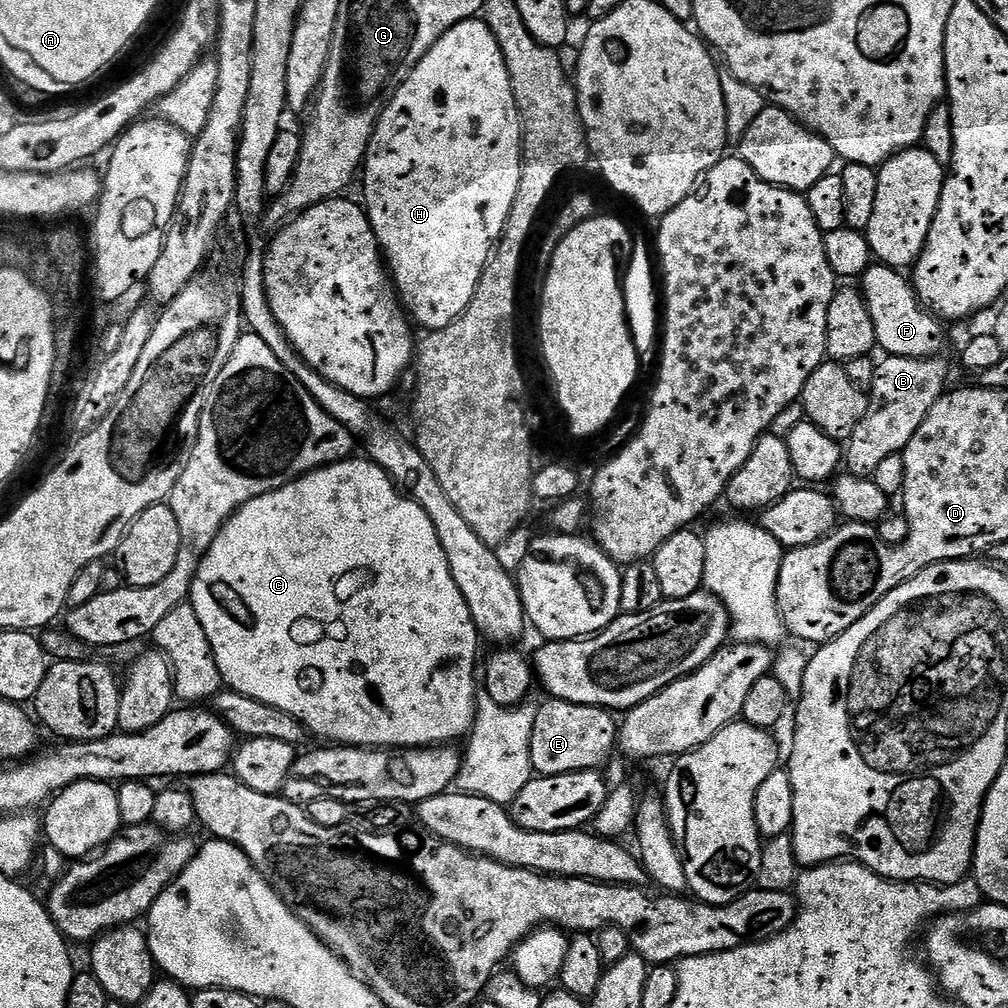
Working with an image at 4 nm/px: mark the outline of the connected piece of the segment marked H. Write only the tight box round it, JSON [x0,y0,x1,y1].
[362,18,524,332]

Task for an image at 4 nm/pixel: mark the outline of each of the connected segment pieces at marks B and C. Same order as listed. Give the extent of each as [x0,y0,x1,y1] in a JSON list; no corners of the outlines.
[[842,355,948,478],[190,459,482,750]]

